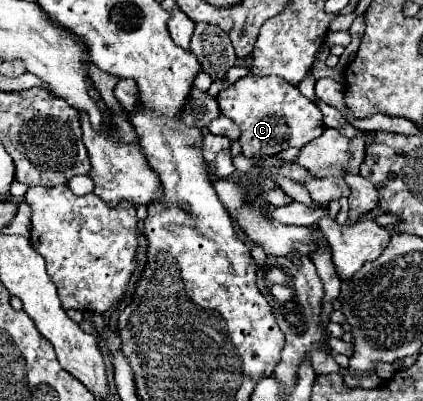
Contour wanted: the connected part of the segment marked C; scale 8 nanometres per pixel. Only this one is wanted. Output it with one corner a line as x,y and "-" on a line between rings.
248,75
228,89
218,93
218,105
226,117
230,117
242,131
240,145
246,157
276,155
288,147
304,147
312,139
324,133
320,109
306,99
296,87
276,75

